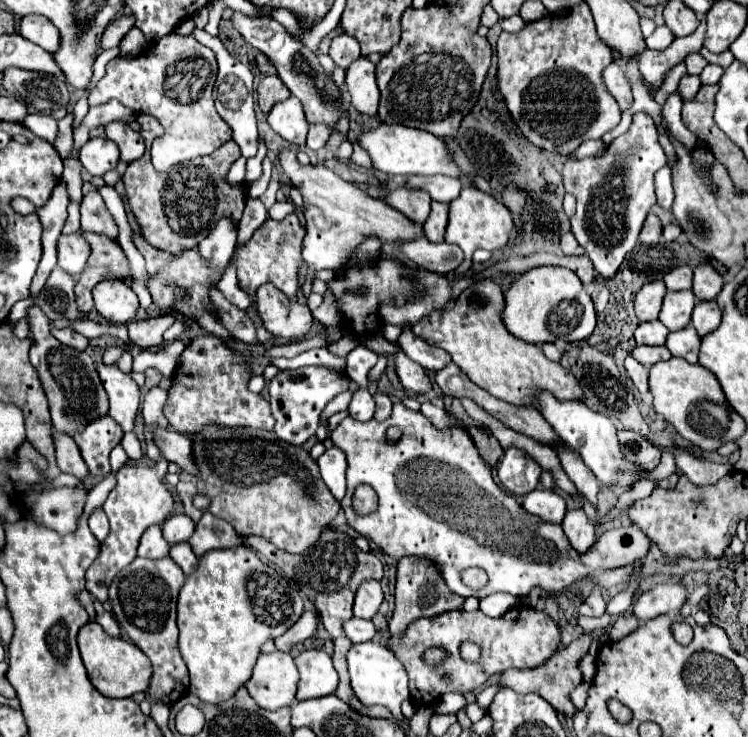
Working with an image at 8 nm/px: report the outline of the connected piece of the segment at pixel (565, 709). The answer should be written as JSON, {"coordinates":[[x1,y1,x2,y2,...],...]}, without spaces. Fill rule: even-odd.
{"coordinates":[[582,633,578,639,574,639,570,645,566,645,562,651,554,653,546,663,542,663,542,667,534,667,534,669,510,669,502,675,500,685,502,687,510,687,518,693,538,693,540,697,544,697,550,705,554,705,560,713,564,715,574,715,574,705,570,701,570,691,574,687,578,687,582,683,580,677,580,669,578,669,578,659,582,659,588,649,592,645,592,637,588,633]]}

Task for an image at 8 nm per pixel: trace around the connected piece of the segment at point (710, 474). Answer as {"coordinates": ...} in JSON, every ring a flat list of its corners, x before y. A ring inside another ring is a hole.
{"coordinates":[[660,444,655,445,662,451,670,451,675,456,676,466,682,469,688,479,696,485,708,485,708,483,716,483,720,477,724,477,726,473,732,471,732,465,726,463,712,463,712,461,700,461,692,455,686,455,686,452,677,447,664,447]]}

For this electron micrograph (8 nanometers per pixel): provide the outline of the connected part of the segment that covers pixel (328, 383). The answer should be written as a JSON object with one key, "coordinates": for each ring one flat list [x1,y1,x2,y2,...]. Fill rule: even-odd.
{"coordinates":[[308,365,300,369,280,371,268,385,270,407,276,419,274,433,278,435,278,439,290,445,304,445,316,433,320,423,320,413,324,411,326,403,332,401,338,393,346,391,350,387,350,381,352,379,344,371,324,365]]}

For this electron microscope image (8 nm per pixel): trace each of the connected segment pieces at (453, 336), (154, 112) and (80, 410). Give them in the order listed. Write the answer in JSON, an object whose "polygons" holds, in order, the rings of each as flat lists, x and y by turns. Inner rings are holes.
{"polygons":[[[484,279,468,287,448,313,434,311,420,319,416,325,412,325,412,333,424,339,428,345,444,349,452,361,472,379,472,383,510,405,534,407,538,391,550,391,558,401,584,401,580,383,570,369,546,359,540,345,526,343,510,335,502,321,502,309,502,287,490,279]],[[170,33,134,59,112,59,106,65,106,75,90,93,88,103,102,105,108,99,118,99,134,113,156,117,164,127,164,135,154,141,152,165,156,171,168,171,188,159,212,153,232,133,230,125,214,109,212,89,216,71,216,57,208,47,200,45,192,35]],[[32,305,28,309,28,325,30,325,28,337,32,339,30,363,38,371,38,377,50,401,52,425,56,427,56,431,74,435,74,431,80,431,90,419,96,419,108,413,106,391,102,391,96,365,86,351,74,351,52,337,50,319,44,315,44,311,38,305]]]}

